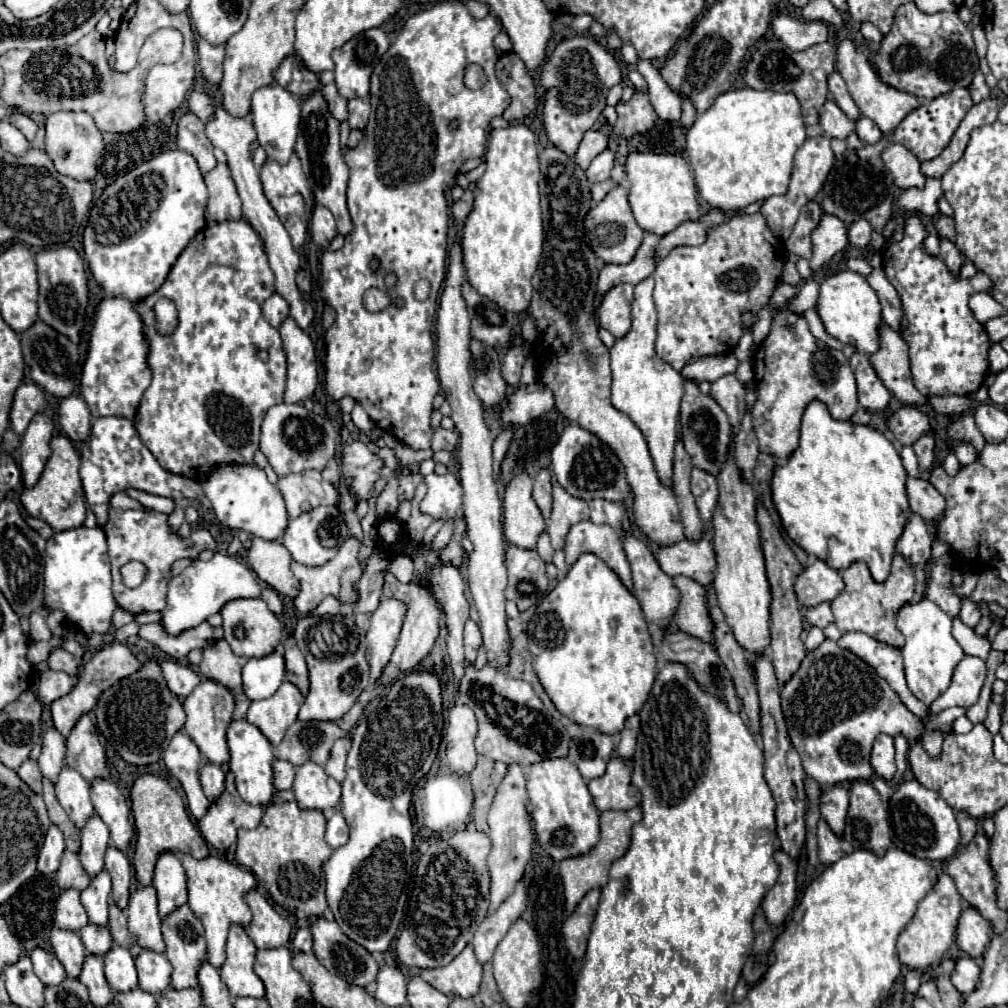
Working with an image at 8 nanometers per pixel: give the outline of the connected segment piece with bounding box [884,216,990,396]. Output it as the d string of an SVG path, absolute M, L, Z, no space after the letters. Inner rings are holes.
M908 216L904 220L904 238L900 242L894 242L884 252L884 272L890 284L898 290L904 306L904 324L906 330L902 338L910 346L910 364L912 364L912 376L916 382L916 388L926 396L970 396L974 390L980 388L984 382L984 376L988 374L988 348L990 340L984 332L984 326L976 322L972 310L968 308L968 298L974 292L988 292L990 290L990 278L982 272L978 272L970 280L960 280L952 276L942 264L938 256L930 256L924 250L924 238L928 236L922 220L918 216Z

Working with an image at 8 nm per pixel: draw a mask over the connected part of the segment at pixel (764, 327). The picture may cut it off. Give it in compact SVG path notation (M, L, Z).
M764 308L762 310L762 314L760 314L760 320L758 320L758 324L754 326L754 330L752 330L752 338L754 338L754 344L758 346L764 338L766 338L766 334L770 332L770 314L768 314L768 308Z

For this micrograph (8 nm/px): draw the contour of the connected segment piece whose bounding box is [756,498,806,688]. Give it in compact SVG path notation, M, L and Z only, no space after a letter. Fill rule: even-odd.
M760 498L756 500L756 522L760 526L760 542L764 544L762 550L764 550L764 558L766 558L766 574L768 574L770 586L772 586L772 626L770 626L772 664L776 670L778 686L782 688L794 676L794 672L800 668L800 662L806 656L806 648L800 640L802 612L800 612L800 604L798 604L796 592L794 592L794 582L798 578L798 572L802 572L802 564L796 560L794 552L782 538L780 530L774 526L774 522L772 522L770 514L766 512L766 508L762 506Z

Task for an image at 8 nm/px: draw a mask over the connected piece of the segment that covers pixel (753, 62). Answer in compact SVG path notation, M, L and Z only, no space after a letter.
M760 40L750 60L742 70L742 82L754 90L774 90L774 92L792 92L800 100L804 124L818 124L818 112L828 98L828 76L836 70L836 52L828 42L814 44L808 50L794 52L784 46L780 40Z

